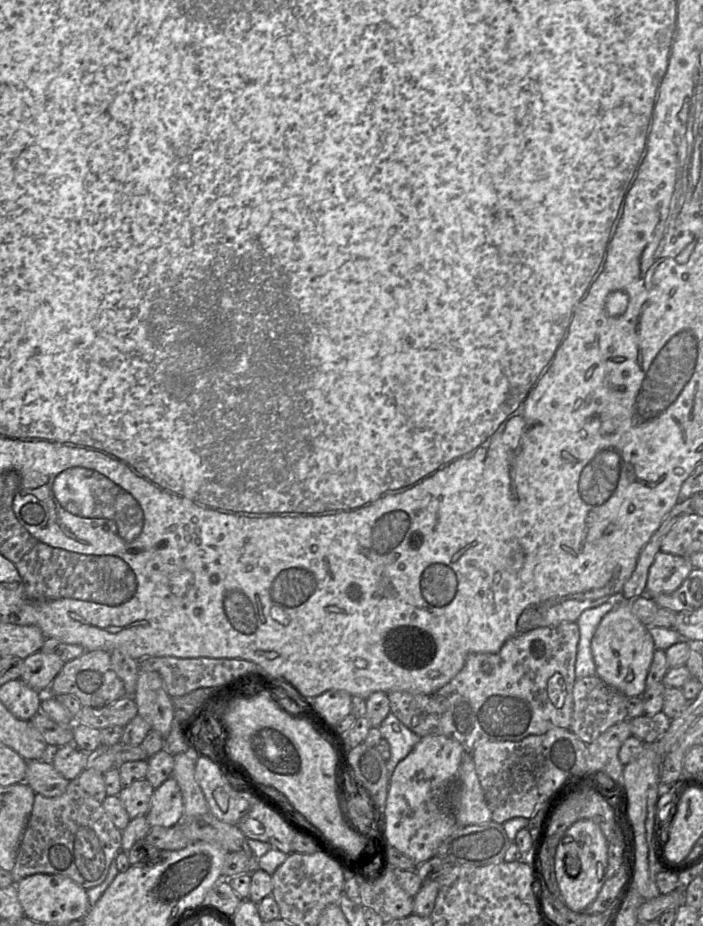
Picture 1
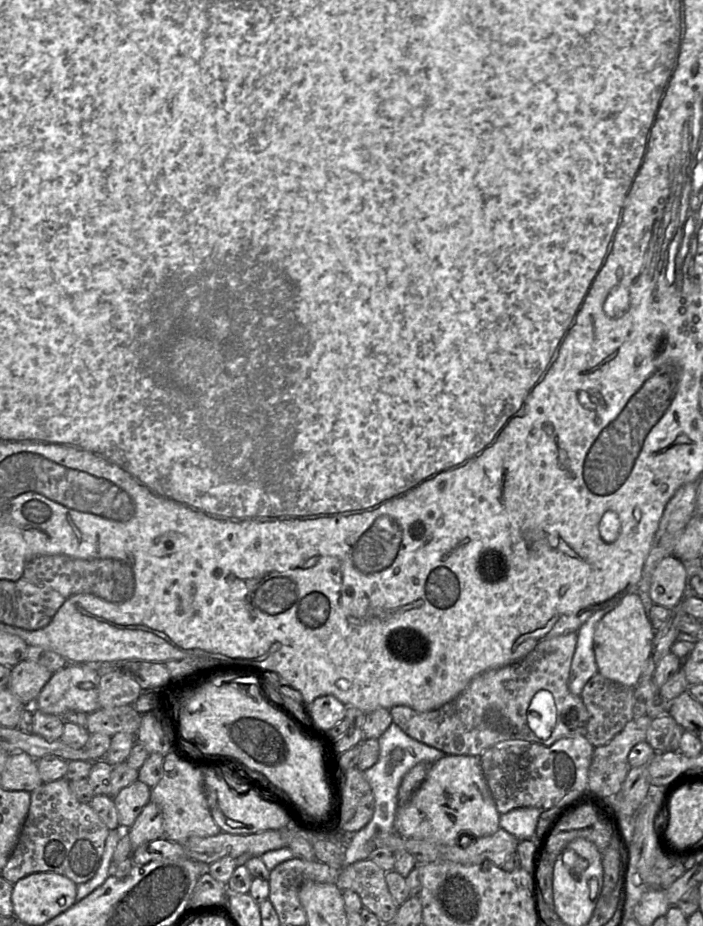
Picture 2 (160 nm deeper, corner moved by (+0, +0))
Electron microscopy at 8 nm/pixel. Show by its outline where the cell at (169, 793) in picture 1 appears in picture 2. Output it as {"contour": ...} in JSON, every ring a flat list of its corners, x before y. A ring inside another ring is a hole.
{"contour":[[153,802,145,805,140,815,127,831,132,853,140,845,163,837,163,818,160,808]]}

